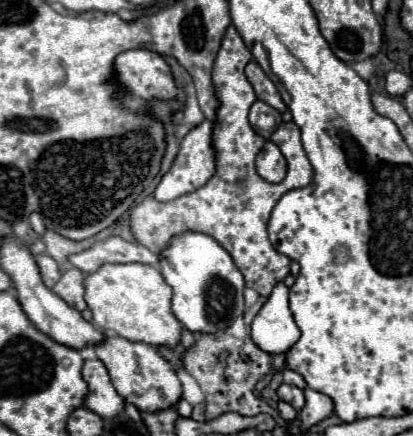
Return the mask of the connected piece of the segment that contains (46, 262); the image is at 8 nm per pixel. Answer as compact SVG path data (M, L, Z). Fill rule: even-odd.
M39 254L39 256L35 256L35 260L37 260L37 266L39 266L39 272L41 272L41 278L43 278L45 286L53 288L55 282L61 278L57 262L47 254Z

